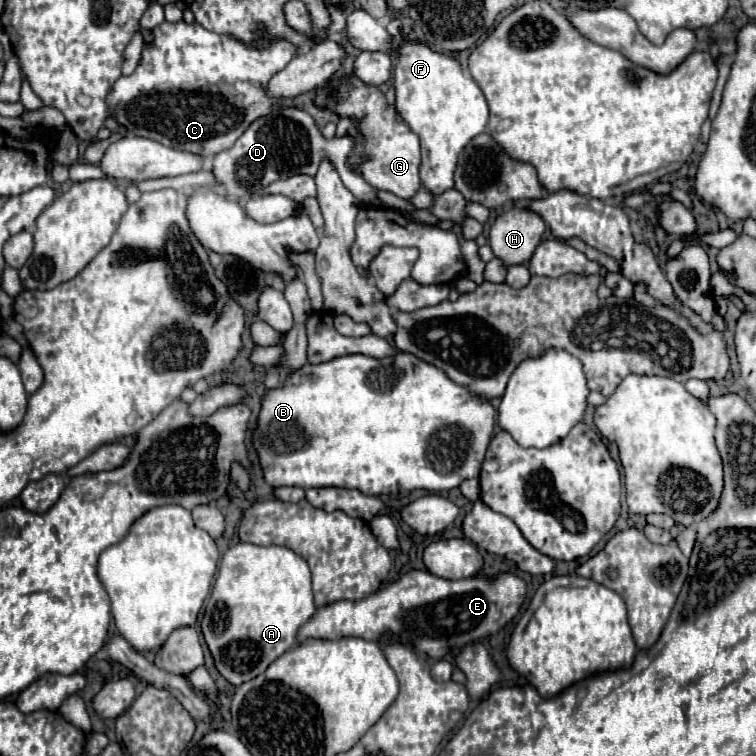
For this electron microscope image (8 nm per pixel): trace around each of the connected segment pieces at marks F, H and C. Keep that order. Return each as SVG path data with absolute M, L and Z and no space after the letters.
M412 28L412 32L404 38L402 46L398 48L398 62L394 68L394 90L396 90L396 110L406 120L410 130L420 138L422 146L422 166L420 166L420 178L424 186L436 196L448 188L454 186L452 176L456 170L458 154L464 150L464 146L478 134L486 132L488 128L488 104L484 100L484 94L480 92L480 86L472 76L466 76L460 62L448 54L448 52L436 52L428 44L424 44L424 38L418 36L418 32Z
M514 204L494 220L488 244L506 266L522 264L534 254L544 230L546 224L536 212Z
M164 20L152 28L152 34L154 40L144 44L136 70L130 76L120 76L108 90L108 108L112 108L112 116L116 114L116 120L134 136L150 138L182 152L196 152L202 158L228 150L252 122L266 116L280 102L280 98L268 96L268 80L298 54L292 42L272 38L264 24L256 26L256 40L248 44L236 40L236 36L216 34L198 22L186 24L184 20L176 24Z

